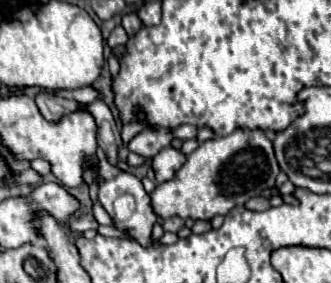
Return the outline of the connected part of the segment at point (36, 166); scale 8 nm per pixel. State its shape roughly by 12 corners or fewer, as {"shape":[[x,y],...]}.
{"shape":[[34,159],[30,163],[42,181],[54,181],[48,161]]}

